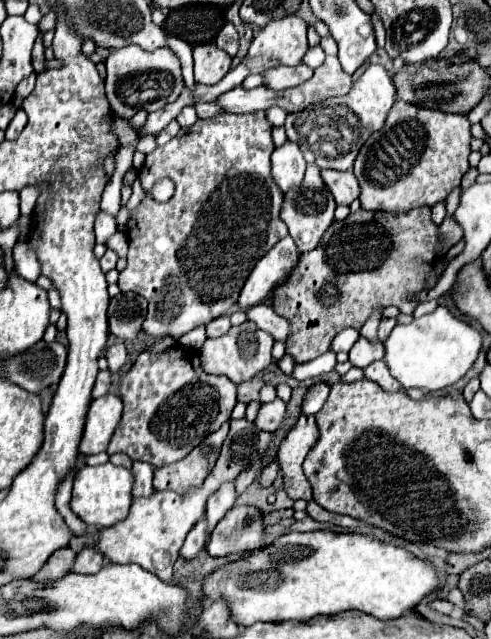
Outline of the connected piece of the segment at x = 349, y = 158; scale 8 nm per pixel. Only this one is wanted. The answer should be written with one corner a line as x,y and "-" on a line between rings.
370,64
346,96
328,98
298,114
288,114
284,124
286,136
288,140
294,140
300,146
304,158
310,164
318,164
318,168
350,170
362,144
370,138
372,132
384,126
384,120
394,102
396,88
392,76
384,66

